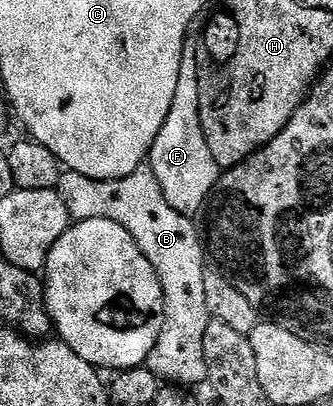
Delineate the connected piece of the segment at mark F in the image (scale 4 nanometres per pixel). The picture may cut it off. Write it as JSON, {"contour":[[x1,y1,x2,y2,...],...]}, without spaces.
{"contour":[[186,49,181,57,179,84,175,84,175,100,171,100,171,112,167,112,167,120,163,128,159,128,159,136,155,136,155,144,149,149,147,159,147,165,155,172,155,180,159,180,159,188,163,188,163,196,167,196,167,204,171,204,175,212,190,216,200,215,204,210,205,203,209,201,209,196,223,173,215,156,211,156,211,148,207,148,207,136,201,123,202,75,198,65,198,51]]}

